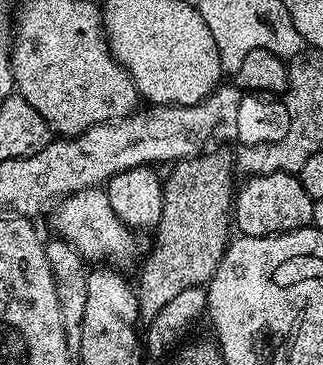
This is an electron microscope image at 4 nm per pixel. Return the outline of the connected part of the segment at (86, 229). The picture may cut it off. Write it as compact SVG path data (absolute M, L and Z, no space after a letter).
M102 186L86 187L74 191L71 195L58 200L55 212L51 215L51 227L56 236L64 239L85 260L95 265L119 265L122 259L127 259L135 251L135 239L132 228L122 223L113 213L109 205L109 197Z

